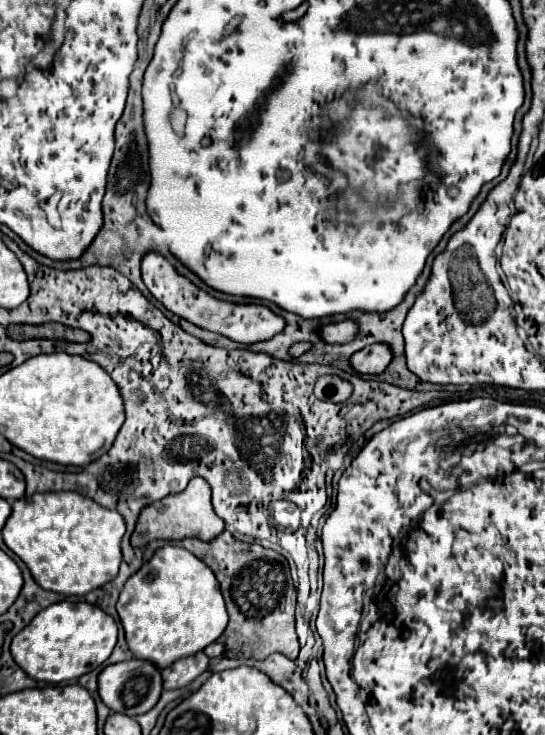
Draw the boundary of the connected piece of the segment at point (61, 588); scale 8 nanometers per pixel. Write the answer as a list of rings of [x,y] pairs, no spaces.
[[[73,491],[35,493],[13,501],[13,513],[1,529],[5,545],[29,567],[35,583],[47,591],[61,595],[85,595],[107,581],[115,579],[121,563],[121,537],[125,535],[125,521],[117,511],[105,509],[87,497]]]

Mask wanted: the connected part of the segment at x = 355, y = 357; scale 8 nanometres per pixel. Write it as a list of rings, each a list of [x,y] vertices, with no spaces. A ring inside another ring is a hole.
[[[369,345],[351,355],[351,367],[361,375],[379,375],[387,369],[391,361],[391,353],[387,345]]]

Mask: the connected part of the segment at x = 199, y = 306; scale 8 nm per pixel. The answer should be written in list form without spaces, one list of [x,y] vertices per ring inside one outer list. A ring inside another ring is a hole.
[[[149,253],[149,257],[145,257],[145,261],[141,263],[141,271],[143,271],[143,283],[147,285],[151,295],[163,303],[165,309],[169,309],[171,313],[179,315],[181,319],[187,319],[189,323],[201,329],[219,333],[231,341],[253,345],[253,343],[265,341],[265,335],[275,335],[277,331],[285,327],[285,321],[263,305],[233,305],[233,303],[225,303],[211,297],[209,293],[195,287],[189,279],[181,277],[175,271],[175,267],[157,253]]]

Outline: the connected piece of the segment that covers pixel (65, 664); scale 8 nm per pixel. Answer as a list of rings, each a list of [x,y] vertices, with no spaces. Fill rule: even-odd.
[[[61,601],[37,613],[33,621],[13,637],[11,655],[15,663],[35,681],[61,683],[97,669],[111,655],[115,643],[117,625],[111,615],[83,601]]]

